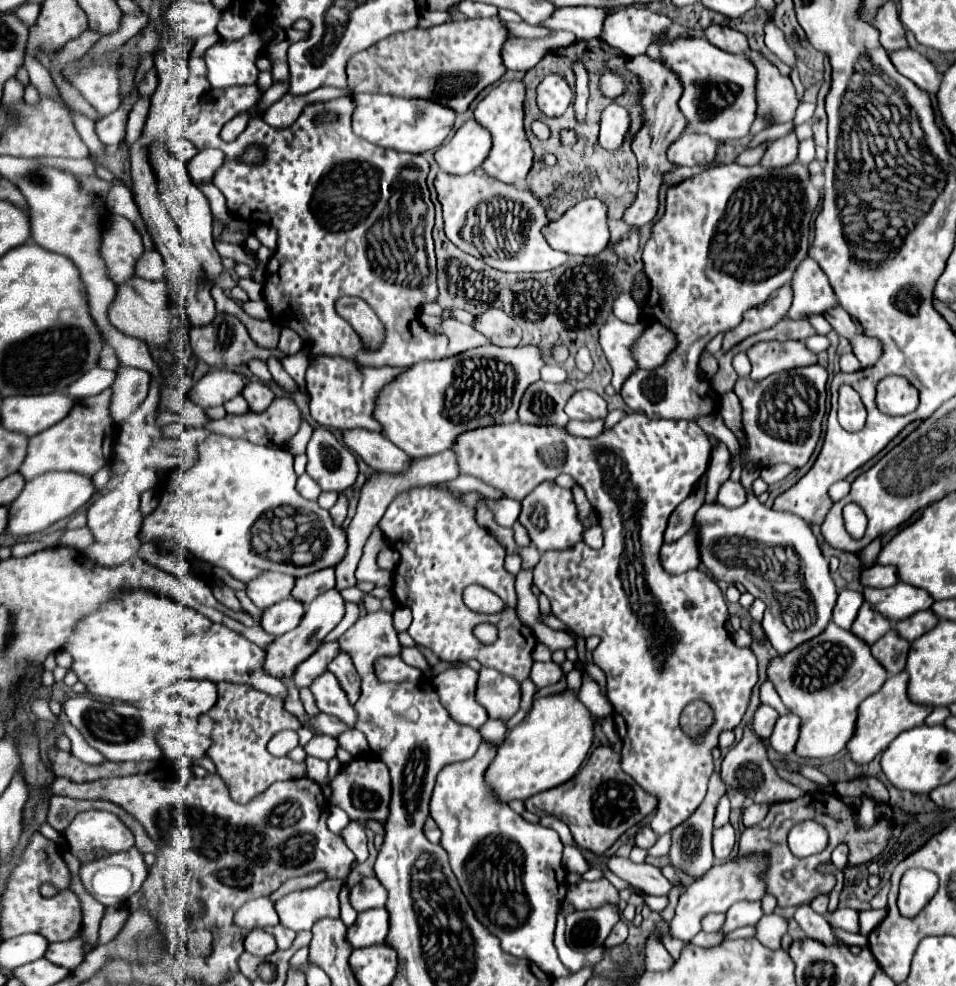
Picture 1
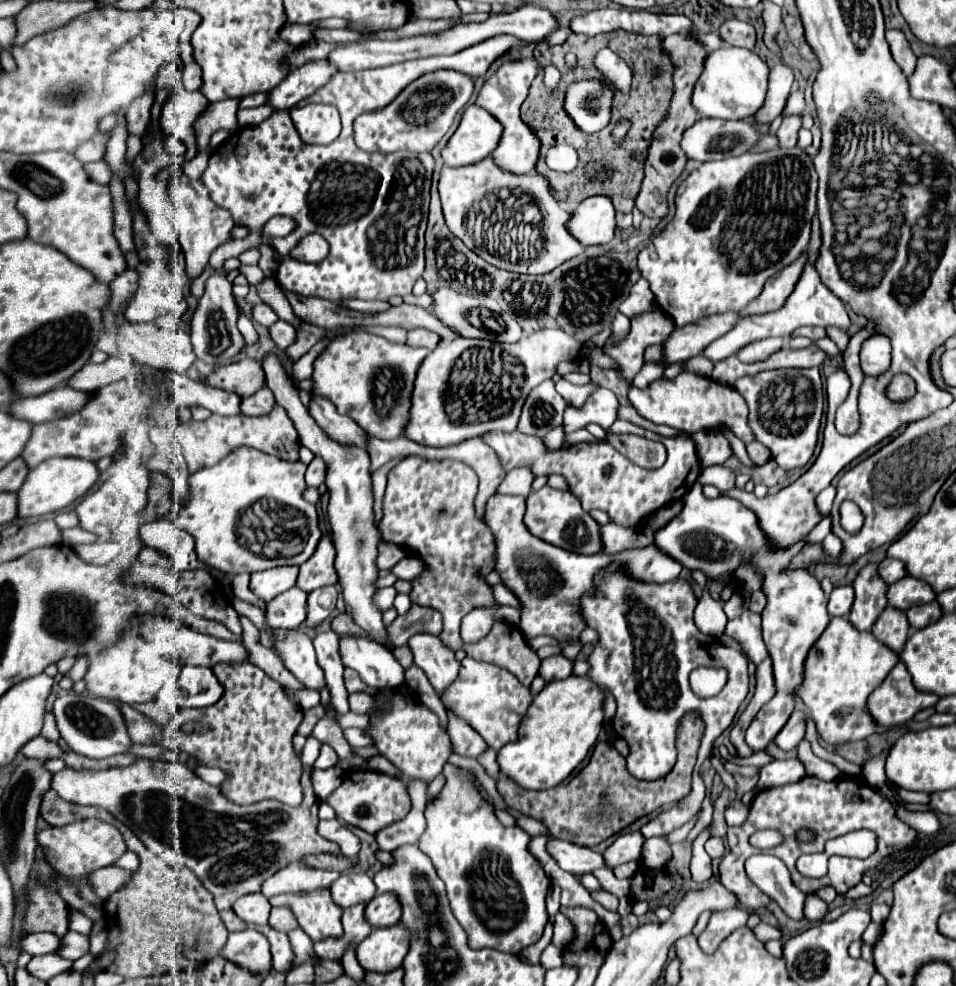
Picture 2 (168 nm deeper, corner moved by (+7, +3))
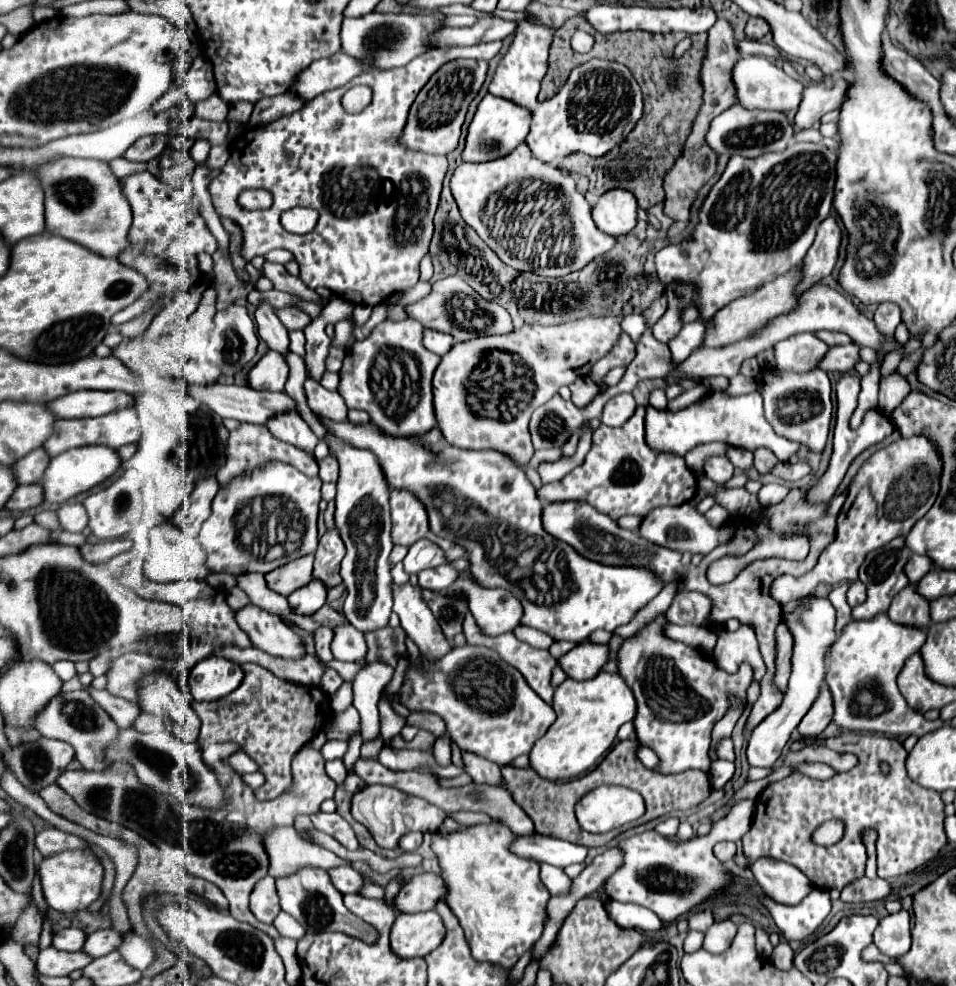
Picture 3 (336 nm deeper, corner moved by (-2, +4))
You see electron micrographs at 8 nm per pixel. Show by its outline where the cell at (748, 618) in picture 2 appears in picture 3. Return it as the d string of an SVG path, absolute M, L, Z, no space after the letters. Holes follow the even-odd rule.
M744 624L736 632L724 630L718 636L714 648L714 662L728 674L736 674L742 662L752 664L754 680L760 680L766 674L766 664L758 650L756 632L752 626L744 626Z

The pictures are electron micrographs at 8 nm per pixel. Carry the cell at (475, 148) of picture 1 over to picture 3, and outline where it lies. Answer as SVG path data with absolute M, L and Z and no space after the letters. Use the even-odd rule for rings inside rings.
M486 94L482 102L478 104L474 120L470 122L462 160L464 162L488 162L488 160L496 160L498 156L506 156L518 144L524 142L528 128L530 128L530 112L526 112L524 108L518 108L516 104L510 104L510 100Z

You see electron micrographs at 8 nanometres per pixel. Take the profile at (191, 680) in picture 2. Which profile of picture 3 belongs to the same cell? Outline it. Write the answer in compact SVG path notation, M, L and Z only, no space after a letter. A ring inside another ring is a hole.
M204 658L188 674L190 694L198 702L212 702L228 696L242 682L238 664L224 658Z

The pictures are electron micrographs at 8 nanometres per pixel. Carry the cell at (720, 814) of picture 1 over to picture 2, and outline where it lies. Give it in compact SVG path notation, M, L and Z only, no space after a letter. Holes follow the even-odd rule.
M703 831L695 841L693 841L693 857L691 857L691 877L695 883L707 883L711 879L711 859L707 851L703 849L705 841L709 839L709 833Z

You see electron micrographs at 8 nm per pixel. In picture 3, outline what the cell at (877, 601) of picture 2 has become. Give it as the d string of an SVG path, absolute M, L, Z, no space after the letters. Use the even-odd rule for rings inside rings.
M894 538L890 544L886 544L884 548L878 548L874 552L870 552L859 569L858 579L866 584L868 588L868 598L858 604L856 608L852 608L852 618L854 620L872 620L878 614L884 614L888 610L892 602L892 598L908 586L908 580L902 572L906 560L910 558L910 550L904 546L904 538Z

